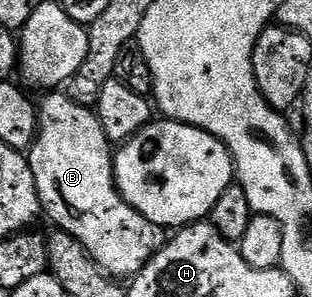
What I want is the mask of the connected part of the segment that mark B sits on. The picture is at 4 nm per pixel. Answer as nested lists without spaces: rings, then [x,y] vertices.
[[[51,90],[46,93],[47,96],[42,101],[38,101],[37,107],[39,110],[39,134],[35,137],[34,144],[29,149],[29,159],[31,162],[31,169],[33,170],[33,178],[37,182],[37,194],[39,195],[39,203],[45,216],[55,223],[56,229],[62,230],[70,234],[77,242],[81,242],[81,246],[85,246],[85,250],[90,254],[99,267],[104,272],[116,277],[126,278],[134,277],[135,273],[140,272],[141,269],[147,264],[148,260],[159,251],[161,247],[161,229],[158,228],[153,222],[149,222],[149,218],[145,218],[137,210],[133,210],[133,206],[129,206],[129,202],[125,202],[125,198],[119,193],[119,187],[115,185],[115,162],[113,159],[113,145],[107,139],[105,130],[101,126],[98,115],[88,105],[79,104],[73,99],[70,94],[63,90]]]

